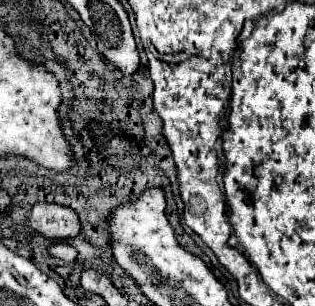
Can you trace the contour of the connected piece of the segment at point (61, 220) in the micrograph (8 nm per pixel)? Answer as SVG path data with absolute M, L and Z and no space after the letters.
M37 203L31 209L27 227L49 237L51 241L69 239L79 233L79 219L77 213L69 207L57 203Z

